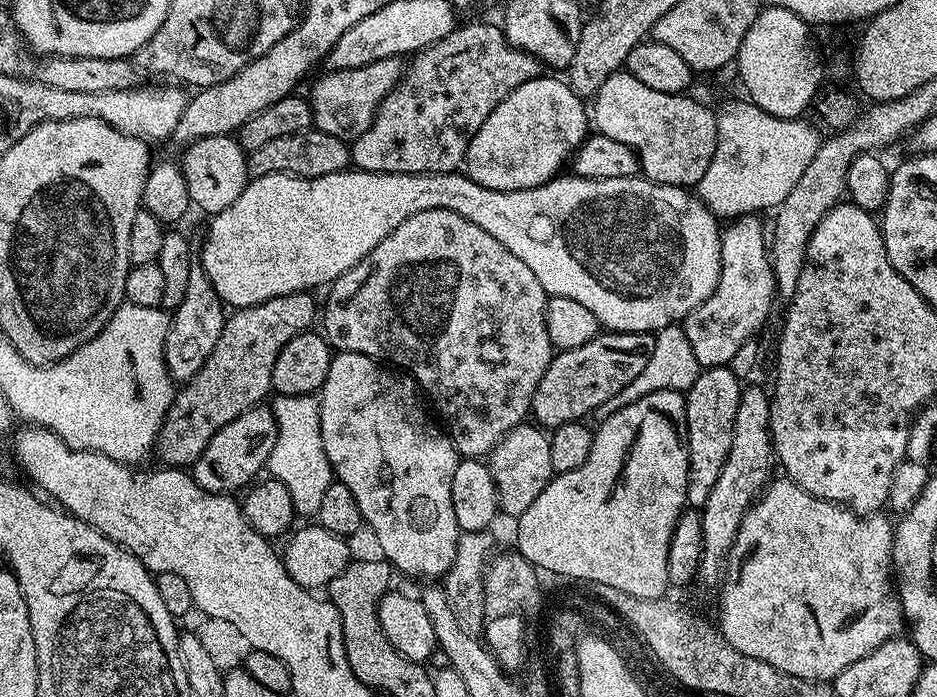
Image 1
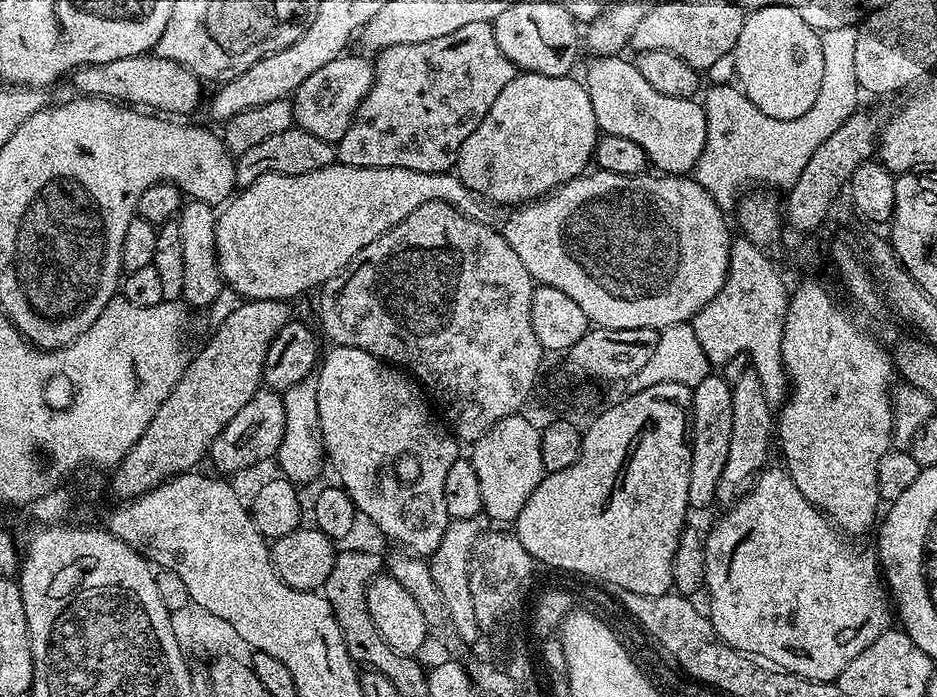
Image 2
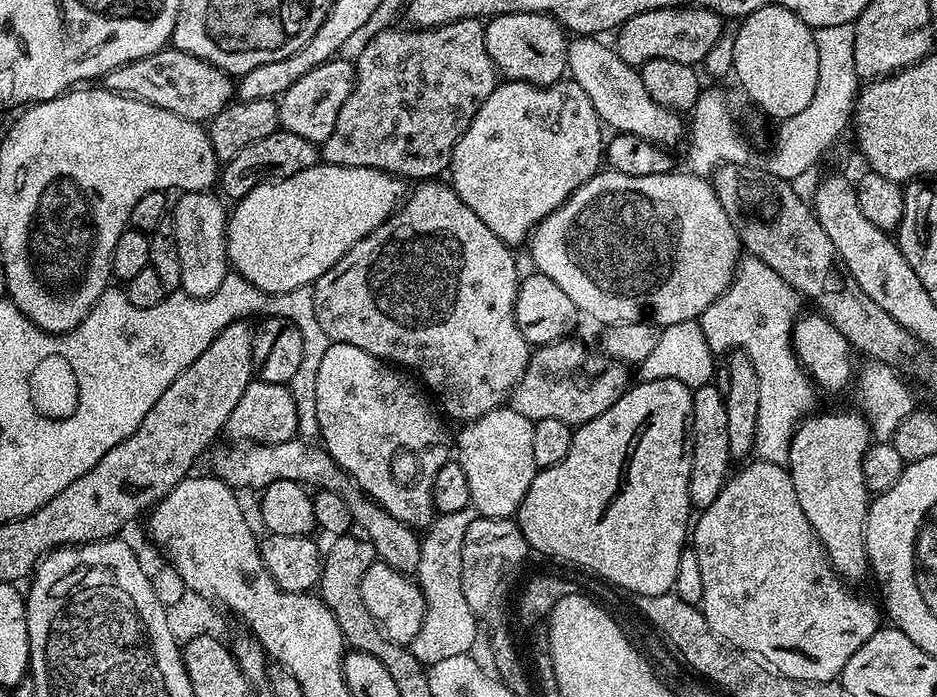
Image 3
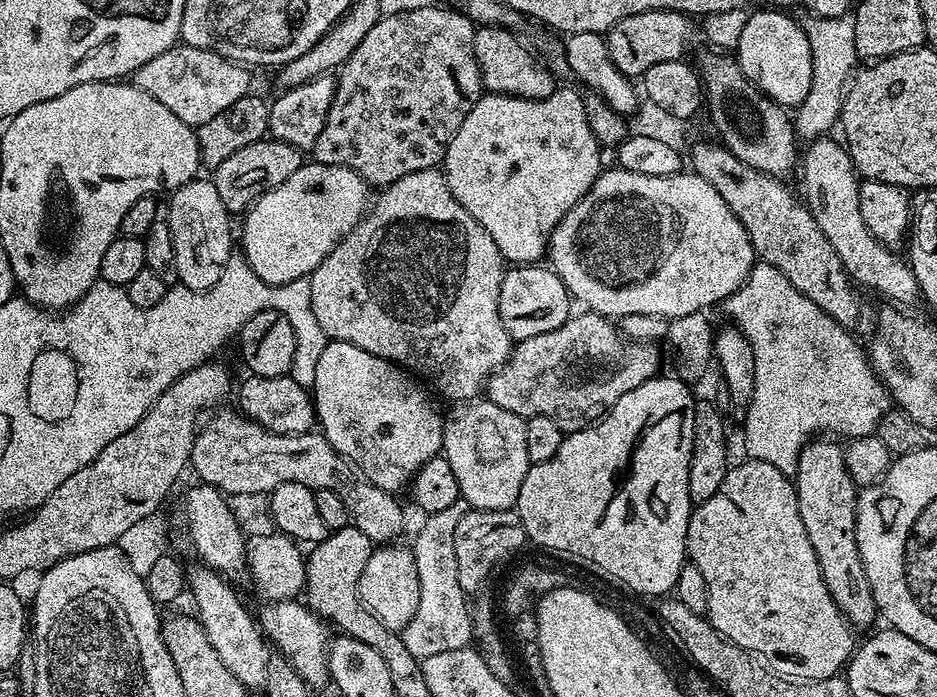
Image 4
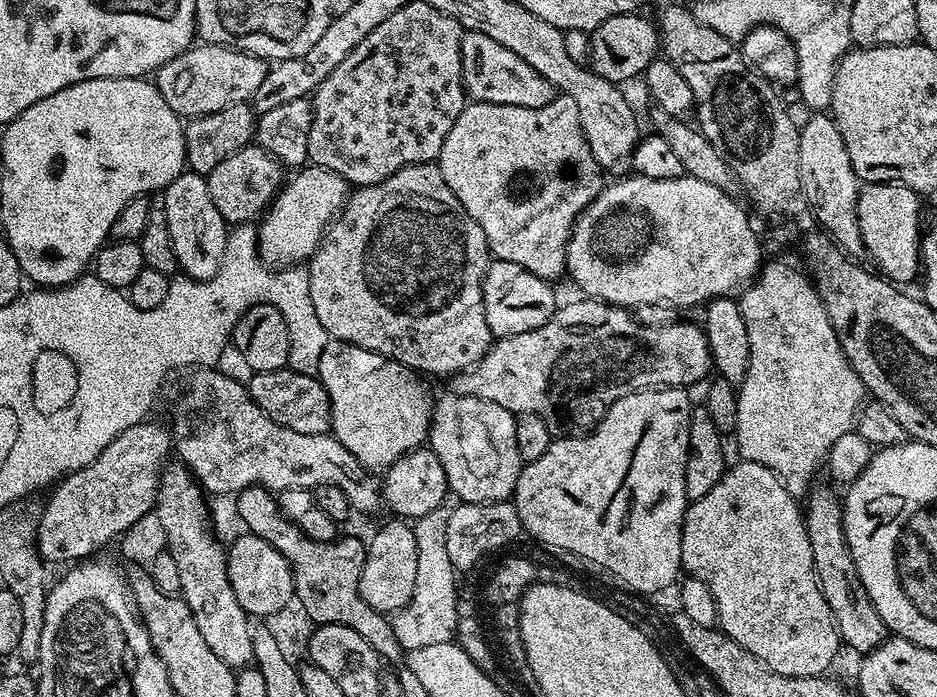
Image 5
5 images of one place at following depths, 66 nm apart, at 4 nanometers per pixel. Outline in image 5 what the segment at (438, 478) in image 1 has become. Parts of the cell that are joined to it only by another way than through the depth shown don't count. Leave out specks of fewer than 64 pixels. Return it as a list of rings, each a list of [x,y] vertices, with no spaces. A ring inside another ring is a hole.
[[[329,339],[317,370],[332,411],[331,435],[342,442],[364,468],[387,470],[398,458],[427,441],[434,400],[428,397],[420,381],[423,379],[405,364],[362,350],[362,346]]]

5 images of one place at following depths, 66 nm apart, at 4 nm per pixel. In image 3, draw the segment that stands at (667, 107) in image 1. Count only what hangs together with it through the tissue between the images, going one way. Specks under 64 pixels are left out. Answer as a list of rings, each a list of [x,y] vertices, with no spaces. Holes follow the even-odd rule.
[[[580,34],[569,39],[567,75],[575,84],[582,86],[582,90],[586,90],[586,98],[594,102],[594,110],[609,129],[612,127],[613,133],[638,134],[638,138],[655,140],[661,146],[672,146],[680,136],[681,117],[654,102],[646,86],[642,86],[639,71],[633,65],[622,62],[611,43],[603,44],[600,40],[603,39],[592,34]]]

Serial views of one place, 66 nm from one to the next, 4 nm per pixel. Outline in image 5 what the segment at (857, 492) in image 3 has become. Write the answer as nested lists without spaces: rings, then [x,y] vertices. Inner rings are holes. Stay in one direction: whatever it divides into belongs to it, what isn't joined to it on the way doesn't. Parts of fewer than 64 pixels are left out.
[[[816,486],[811,489],[807,500],[808,508],[806,504],[803,509],[804,525],[810,538],[810,554],[814,554],[822,598],[826,598],[830,606],[830,614],[840,631],[841,641],[847,647],[849,644],[859,654],[867,654],[885,640],[889,631],[878,610],[874,610],[874,602],[870,602],[870,594],[866,594],[862,578],[858,578],[858,566],[854,566],[854,558],[844,533],[844,506],[841,497],[835,496],[828,488]]]

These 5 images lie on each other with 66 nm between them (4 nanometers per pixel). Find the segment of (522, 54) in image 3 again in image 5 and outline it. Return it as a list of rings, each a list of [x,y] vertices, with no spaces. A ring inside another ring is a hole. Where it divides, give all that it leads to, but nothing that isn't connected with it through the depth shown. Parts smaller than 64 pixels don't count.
[[[465,31],[462,38],[462,78],[465,93],[481,104],[541,108],[558,95],[552,83],[542,78],[542,74],[538,74],[530,62],[518,58],[514,50],[506,50],[502,42],[494,42],[494,38],[486,38],[486,34],[477,32]]]

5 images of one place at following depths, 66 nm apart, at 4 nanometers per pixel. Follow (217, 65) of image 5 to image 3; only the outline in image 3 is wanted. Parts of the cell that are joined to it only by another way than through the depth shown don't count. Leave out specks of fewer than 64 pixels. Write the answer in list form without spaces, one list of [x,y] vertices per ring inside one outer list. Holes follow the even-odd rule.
[[[171,46],[110,70],[102,78],[102,84],[112,92],[162,106],[162,110],[170,110],[170,114],[178,114],[178,118],[197,122],[213,120],[234,96],[234,80],[227,72],[218,70],[218,66],[202,58],[194,58],[194,54],[186,54]]]

